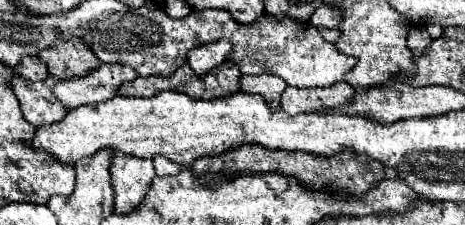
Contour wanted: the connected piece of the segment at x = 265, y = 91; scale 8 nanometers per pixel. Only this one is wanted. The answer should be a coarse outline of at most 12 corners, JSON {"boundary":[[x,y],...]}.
{"boundary":[[272,73],[240,79],[244,93],[260,93],[270,107],[280,107],[286,83]]}

